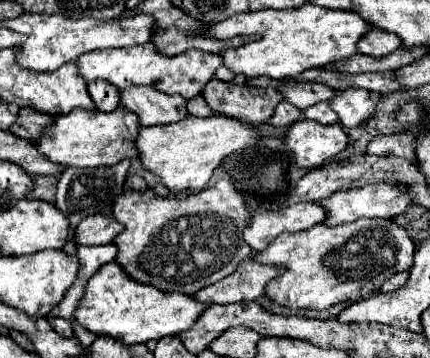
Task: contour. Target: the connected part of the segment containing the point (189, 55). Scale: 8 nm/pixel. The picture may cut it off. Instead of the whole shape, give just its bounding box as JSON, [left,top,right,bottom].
[77,43,221,99]

